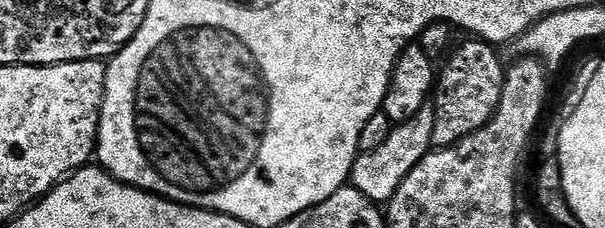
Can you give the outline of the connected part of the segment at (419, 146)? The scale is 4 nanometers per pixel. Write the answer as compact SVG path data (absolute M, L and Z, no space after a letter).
M430 104L420 108L420 112L416 112L416 116L412 116L410 120L397 123L391 129L388 140L384 140L384 144L380 144L376 152L361 152L355 158L354 166L350 170L350 182L364 196L368 196L370 202L390 202L392 196L396 196L396 188L400 188L404 176L408 176L408 172L412 172L412 168L416 168L416 164L420 164L420 160L424 160L424 156L430 153L433 123L434 108Z

